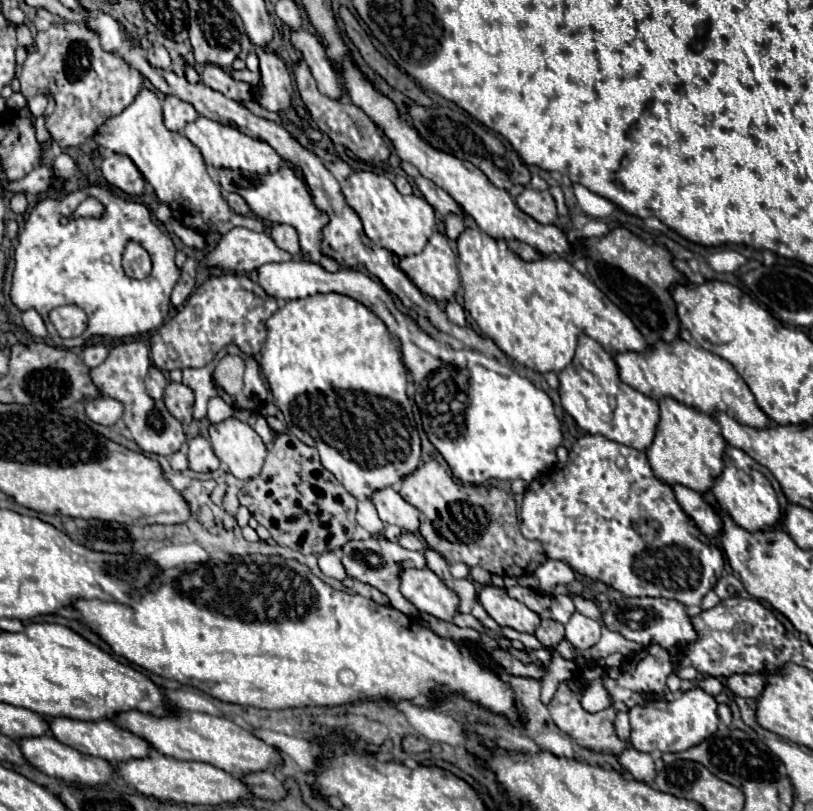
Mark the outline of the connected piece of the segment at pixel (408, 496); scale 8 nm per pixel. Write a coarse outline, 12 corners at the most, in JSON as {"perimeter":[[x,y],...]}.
{"perimeter":[[436,460],[400,496],[444,522],[490,574],[546,560],[506,490],[458,484]]}

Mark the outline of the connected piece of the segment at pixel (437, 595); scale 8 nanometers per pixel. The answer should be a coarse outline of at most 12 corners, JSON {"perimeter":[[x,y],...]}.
{"perimeter":[[402,570],[418,612],[452,620],[458,596],[430,570]]}

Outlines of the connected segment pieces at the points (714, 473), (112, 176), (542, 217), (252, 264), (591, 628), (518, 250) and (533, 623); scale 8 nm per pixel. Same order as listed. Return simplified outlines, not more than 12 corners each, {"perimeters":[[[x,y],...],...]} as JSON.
{"perimeters":[[[672,398],[646,450],[670,486],[710,492],[724,470],[720,424]],[[108,152],[108,184],[142,196],[146,180],[128,156]],[[528,186],[516,206],[540,224],[558,220],[550,190]],[[232,228],[204,266],[252,272],[288,262],[270,234]],[[574,612],[566,640],[576,650],[592,648],[600,640],[600,624]],[[510,240],[510,248],[516,256],[526,262],[538,260],[538,254],[528,244]],[[484,586],[478,602],[500,626],[534,634],[540,616]]]}

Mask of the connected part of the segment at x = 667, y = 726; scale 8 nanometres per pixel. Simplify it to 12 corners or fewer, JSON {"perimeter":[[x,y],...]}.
{"perimeter":[[702,688],[634,706],[632,746],[682,752],[718,730]]}

